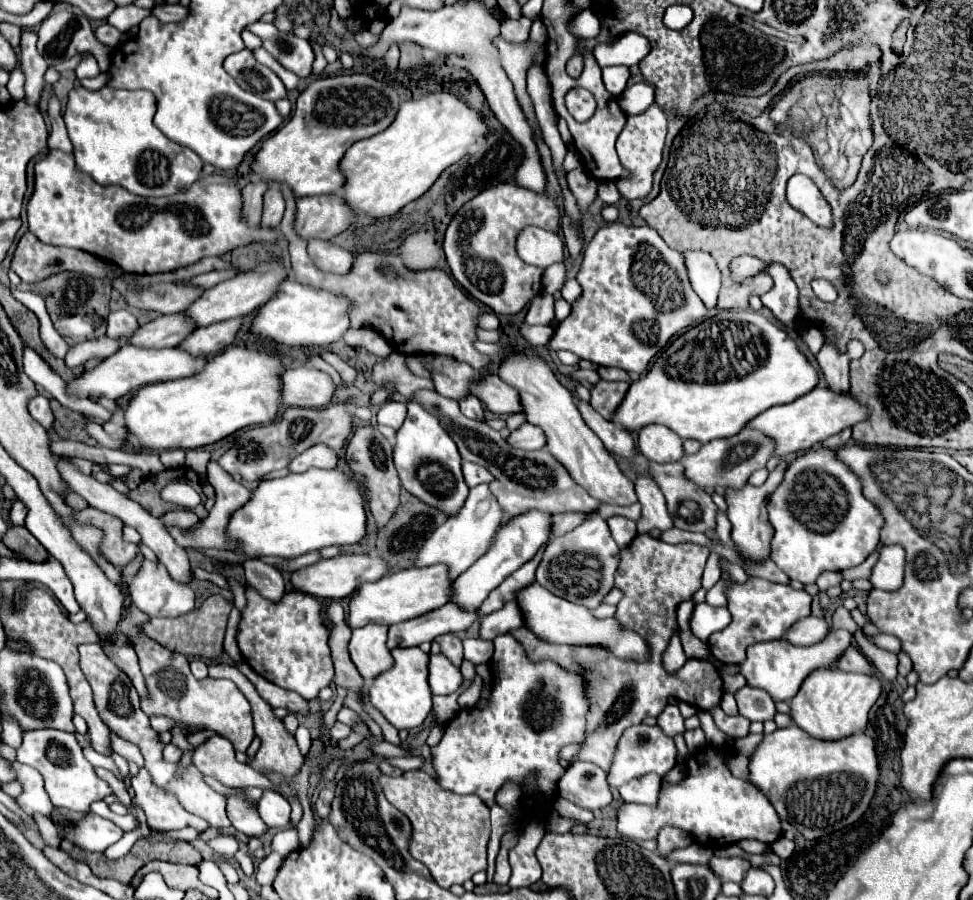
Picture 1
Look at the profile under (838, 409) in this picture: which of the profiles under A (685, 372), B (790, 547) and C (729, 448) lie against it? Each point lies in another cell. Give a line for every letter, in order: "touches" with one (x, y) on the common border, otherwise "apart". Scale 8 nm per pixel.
A: touches (779, 404)
B: touches (799, 452)
C: touches (766, 435)

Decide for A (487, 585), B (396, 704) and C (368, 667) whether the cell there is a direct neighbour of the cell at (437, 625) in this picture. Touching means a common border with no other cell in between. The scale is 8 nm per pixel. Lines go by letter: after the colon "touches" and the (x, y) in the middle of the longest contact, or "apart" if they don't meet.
A: touches (463, 606)
B: touches (404, 647)
C: touches (387, 639)

